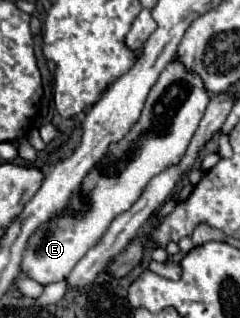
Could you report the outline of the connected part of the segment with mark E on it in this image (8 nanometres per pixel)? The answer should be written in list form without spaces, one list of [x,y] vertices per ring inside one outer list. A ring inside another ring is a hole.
[[[170,62],[162,70],[158,82],[152,86],[142,116],[134,124],[130,134],[126,134],[122,142],[110,146],[108,156],[86,176],[80,190],[70,198],[66,210],[56,214],[50,222],[46,222],[46,226],[40,226],[30,236],[22,256],[22,272],[40,284],[64,280],[76,266],[76,262],[106,232],[110,222],[138,200],[148,180],[180,160],[198,128],[208,102],[210,94],[204,90],[202,80],[196,74],[186,72],[180,62]],[[82,192],[90,196],[90,208],[86,214],[76,214],[72,218],[72,210],[78,212],[82,208]]]

